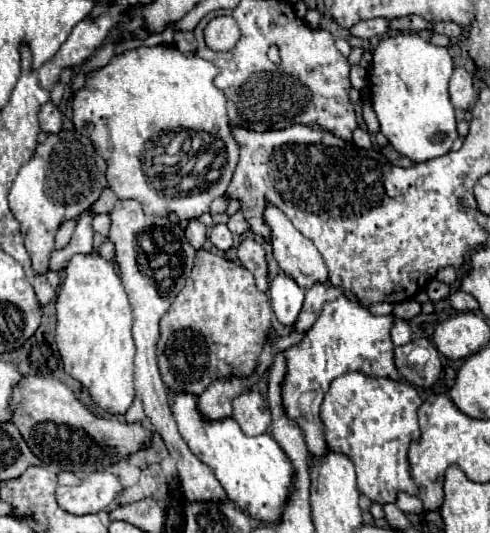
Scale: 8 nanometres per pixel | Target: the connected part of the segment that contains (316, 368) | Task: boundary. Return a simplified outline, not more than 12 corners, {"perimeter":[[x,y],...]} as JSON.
{"perimeter":[[340,295],[284,351],[282,407],[310,459],[328,451],[318,411],[348,371],[400,381],[392,315]]}

